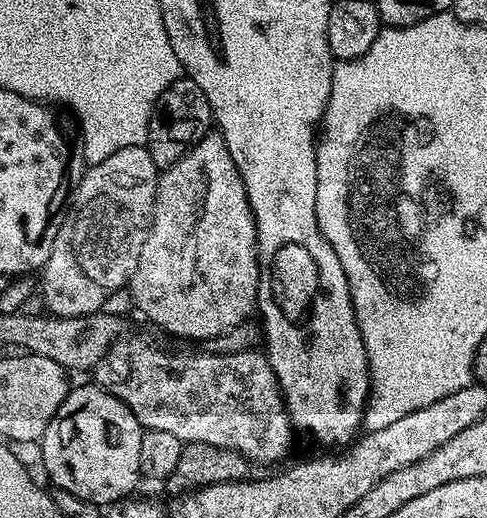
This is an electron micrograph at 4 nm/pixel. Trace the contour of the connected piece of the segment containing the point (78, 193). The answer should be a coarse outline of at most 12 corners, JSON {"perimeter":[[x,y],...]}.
{"perimeter":[[117,149],[74,184],[41,292],[102,312],[153,221],[161,168]]}

